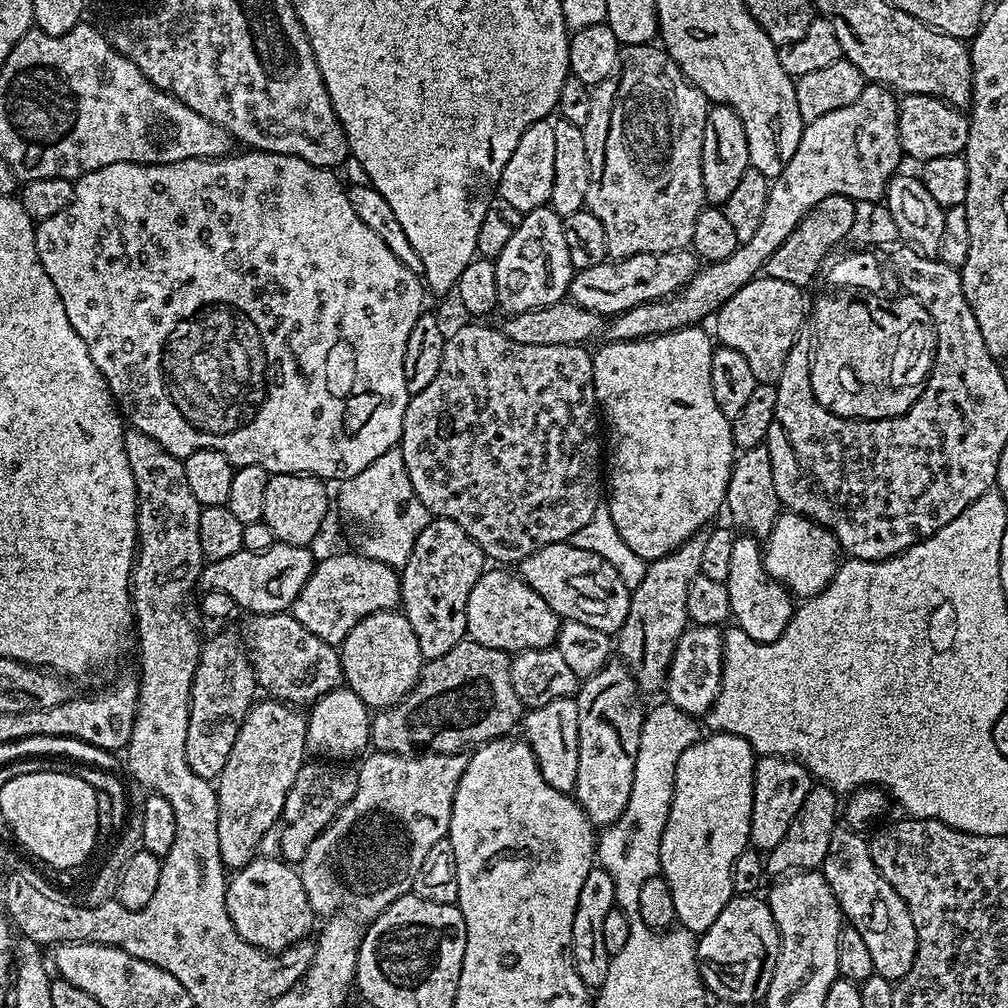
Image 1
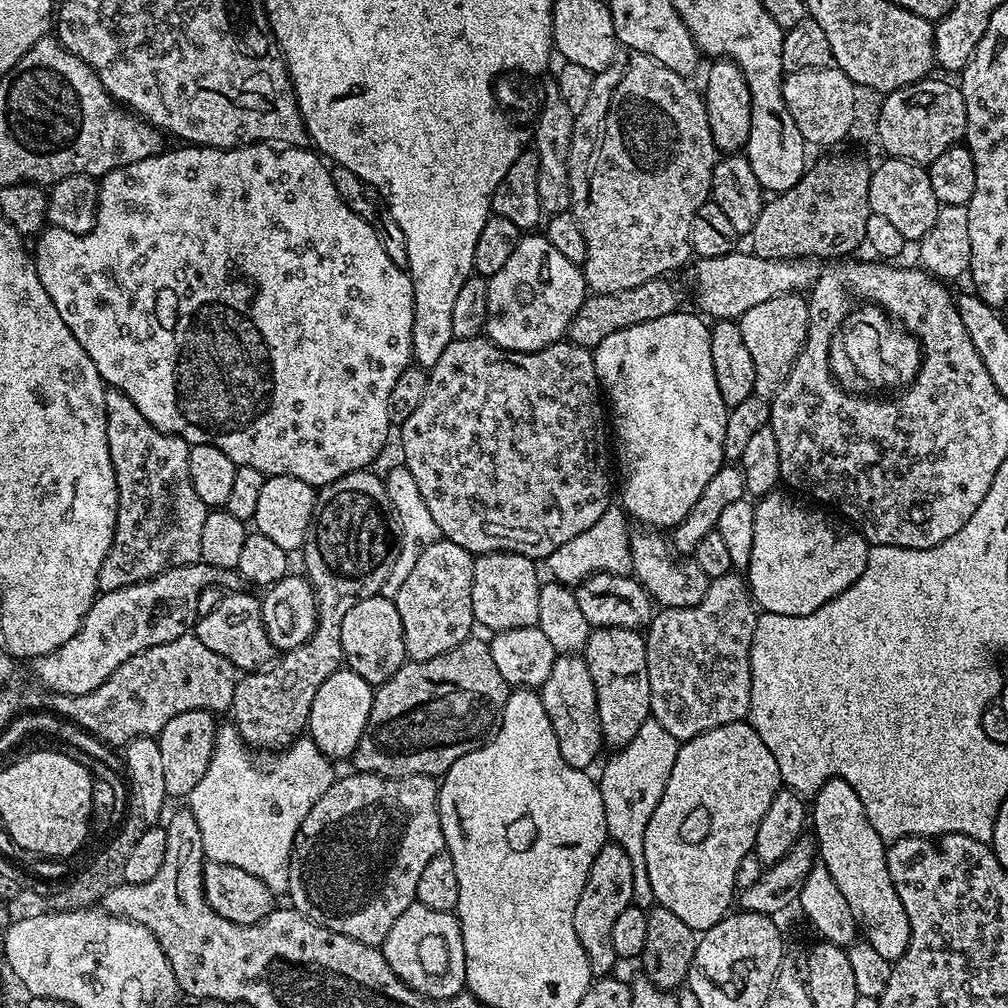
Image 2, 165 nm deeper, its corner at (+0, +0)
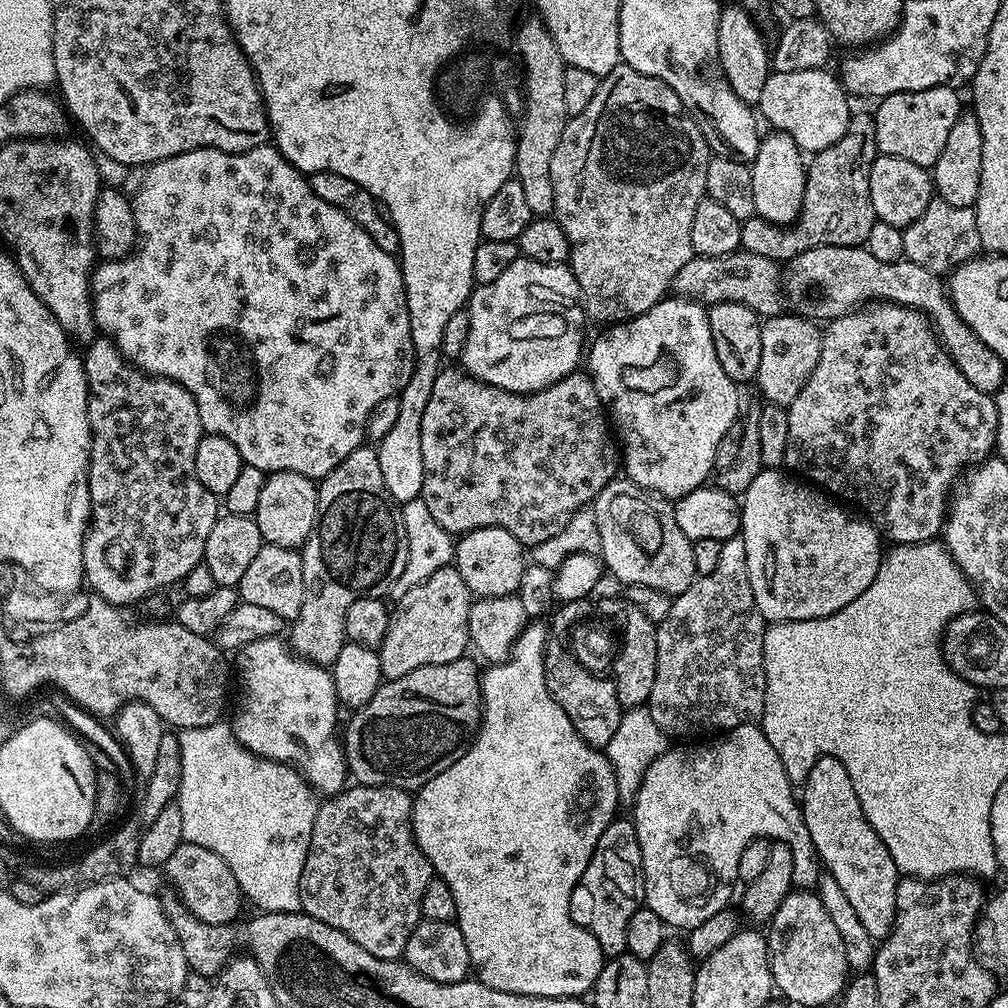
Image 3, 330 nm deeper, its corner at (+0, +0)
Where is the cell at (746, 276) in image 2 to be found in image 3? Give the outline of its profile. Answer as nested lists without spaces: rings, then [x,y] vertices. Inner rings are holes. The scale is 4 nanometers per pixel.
[[[827,244],[806,250],[787,261],[782,272],[782,292],[787,299],[789,296],[796,303],[795,311],[799,315],[817,322],[834,320],[869,302],[887,302],[916,308],[932,321],[940,343],[958,370],[962,370],[970,386],[995,394],[1006,378],[1006,361],[994,354],[994,350],[987,348],[982,338],[978,338],[978,334],[974,334],[974,330],[962,322],[958,310],[952,305],[945,281],[937,273],[926,270],[926,266],[918,266],[906,259],[881,262],[864,246],[847,248]]]

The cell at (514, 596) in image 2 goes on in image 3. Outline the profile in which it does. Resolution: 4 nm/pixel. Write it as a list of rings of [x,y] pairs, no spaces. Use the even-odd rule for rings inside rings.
[[[479,528],[465,532],[454,544],[454,567],[462,574],[462,582],[472,591],[473,597],[511,596],[519,593],[526,567],[526,548],[510,530]]]

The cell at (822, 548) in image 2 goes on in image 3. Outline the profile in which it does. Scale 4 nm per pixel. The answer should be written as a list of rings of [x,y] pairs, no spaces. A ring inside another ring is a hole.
[[[765,468],[743,492],[739,535],[746,542],[750,590],[765,621],[817,620],[833,616],[842,610],[842,606],[854,602],[854,598],[874,582],[882,559],[882,537],[871,520],[859,515],[851,516],[843,506],[811,483],[774,468]]]

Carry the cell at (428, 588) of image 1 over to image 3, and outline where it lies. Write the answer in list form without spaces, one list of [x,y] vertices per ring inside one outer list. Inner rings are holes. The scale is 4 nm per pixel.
[[[454,566],[434,570],[426,582],[414,586],[414,590],[406,590],[391,609],[386,638],[378,649],[383,679],[402,678],[402,674],[410,674],[410,670],[422,666],[461,659],[470,648],[468,619],[473,599],[472,591]]]

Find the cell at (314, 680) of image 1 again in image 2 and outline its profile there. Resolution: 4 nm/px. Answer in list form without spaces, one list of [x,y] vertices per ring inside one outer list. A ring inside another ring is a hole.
[[[232,590],[225,594],[222,602],[210,610],[210,614],[197,619],[194,634],[209,650],[214,650],[214,654],[222,654],[222,658],[230,661],[236,669],[260,670],[273,659],[274,649],[264,629],[260,600],[244,591]]]

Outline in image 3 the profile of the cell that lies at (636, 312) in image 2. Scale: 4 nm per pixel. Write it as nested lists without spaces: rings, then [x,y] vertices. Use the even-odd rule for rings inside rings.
[[[737,250],[725,256],[697,256],[693,255],[682,270],[672,280],[671,291],[677,297],[686,300],[695,300],[697,304],[711,306],[722,302],[738,302],[750,306],[762,318],[781,315],[780,300],[782,301],[782,268],[777,261],[770,258],[762,258],[758,254],[750,254],[743,250]]]

